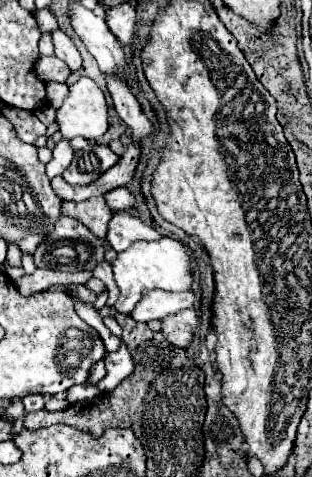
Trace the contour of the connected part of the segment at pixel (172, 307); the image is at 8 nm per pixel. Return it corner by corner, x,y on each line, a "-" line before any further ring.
153,289
141,297
137,307
133,309
131,317
135,321
151,321
151,319
161,319
165,315
177,313
181,309
193,307
195,297
193,293
169,293
163,289

